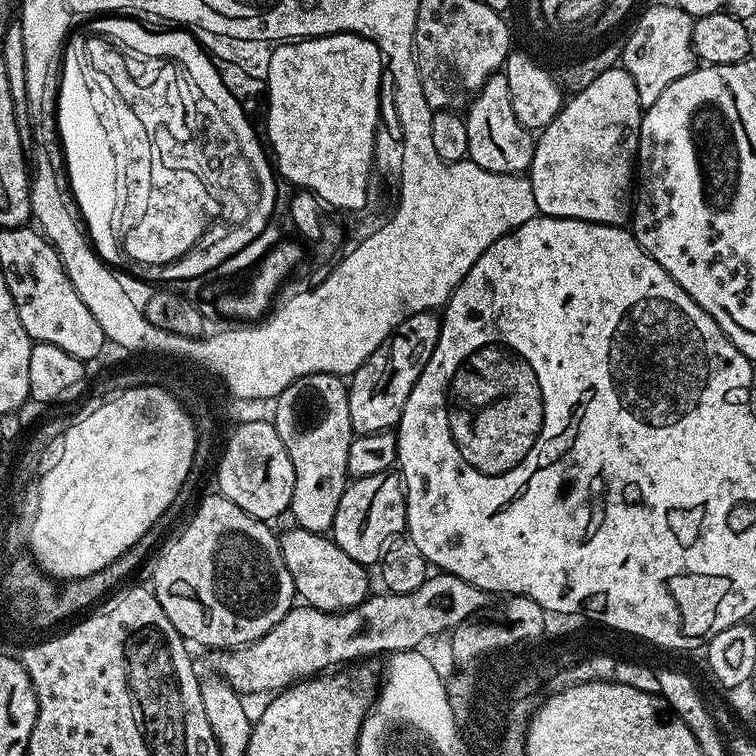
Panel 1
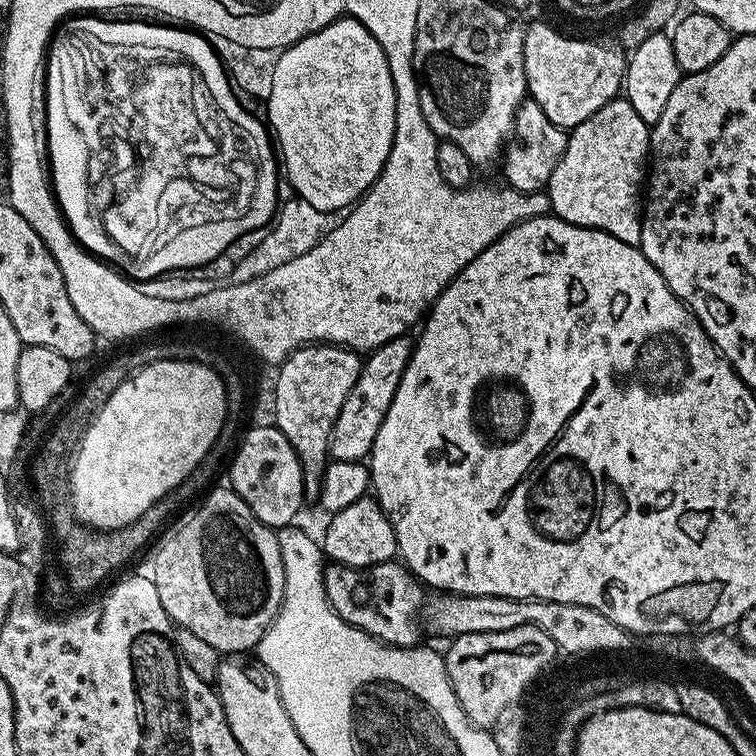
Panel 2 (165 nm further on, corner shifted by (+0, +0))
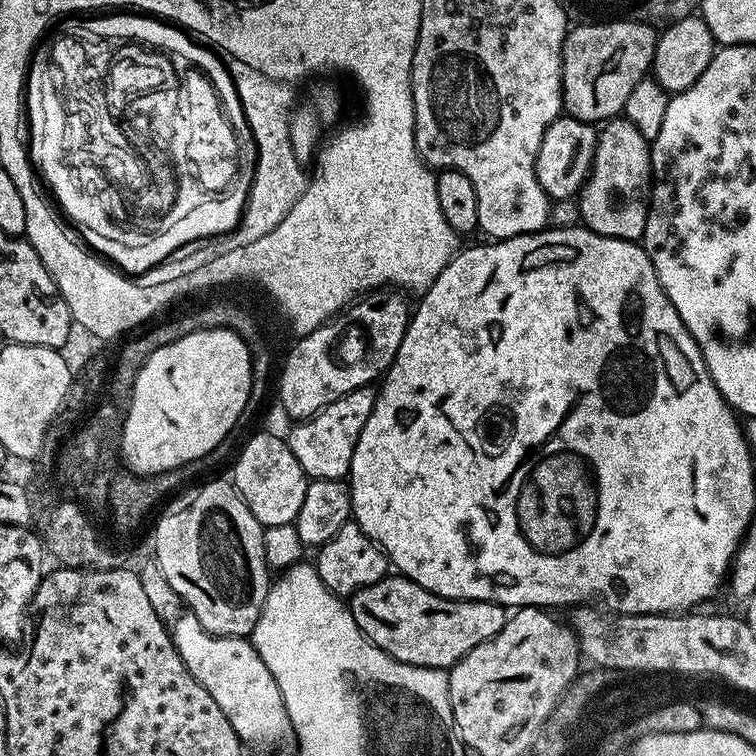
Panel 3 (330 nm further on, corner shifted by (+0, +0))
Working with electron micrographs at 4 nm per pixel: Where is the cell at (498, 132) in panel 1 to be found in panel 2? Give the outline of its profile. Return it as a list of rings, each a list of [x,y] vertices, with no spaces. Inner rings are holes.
[[[525,98],[514,114],[512,131],[502,152],[502,165],[507,187],[516,188],[519,192],[539,192],[547,189],[550,174],[554,174],[554,166],[564,156],[568,145],[568,132],[554,126],[546,114],[542,114],[542,106],[531,98]]]

